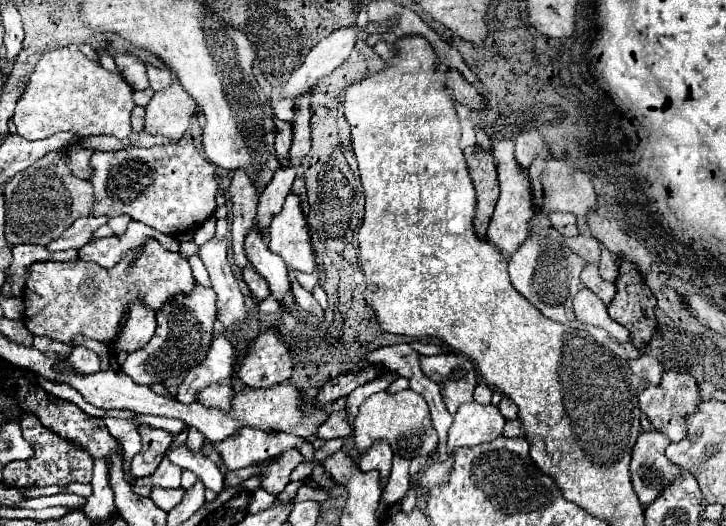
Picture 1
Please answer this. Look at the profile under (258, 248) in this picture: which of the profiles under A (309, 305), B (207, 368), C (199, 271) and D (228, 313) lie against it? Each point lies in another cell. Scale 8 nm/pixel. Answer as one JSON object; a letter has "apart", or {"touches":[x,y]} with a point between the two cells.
{"A":{"touches":[290,284]},"B":"apart","C":"apart","D":"apart"}

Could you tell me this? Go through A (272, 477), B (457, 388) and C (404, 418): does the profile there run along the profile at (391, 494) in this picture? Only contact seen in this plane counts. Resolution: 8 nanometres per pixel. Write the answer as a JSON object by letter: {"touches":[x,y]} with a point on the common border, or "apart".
{"A":"apart","B":"apart","C":{"touches":[402,456]}}

